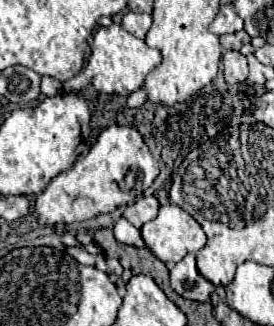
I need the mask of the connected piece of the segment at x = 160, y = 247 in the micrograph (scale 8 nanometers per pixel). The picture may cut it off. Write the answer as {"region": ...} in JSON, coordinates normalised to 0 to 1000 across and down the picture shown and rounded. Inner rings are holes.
{"region":[[[628,623],[591,629],[577,666],[540,678],[511,709],[533,758],[599,807],[650,807],[752,745],[730,684]]]}

